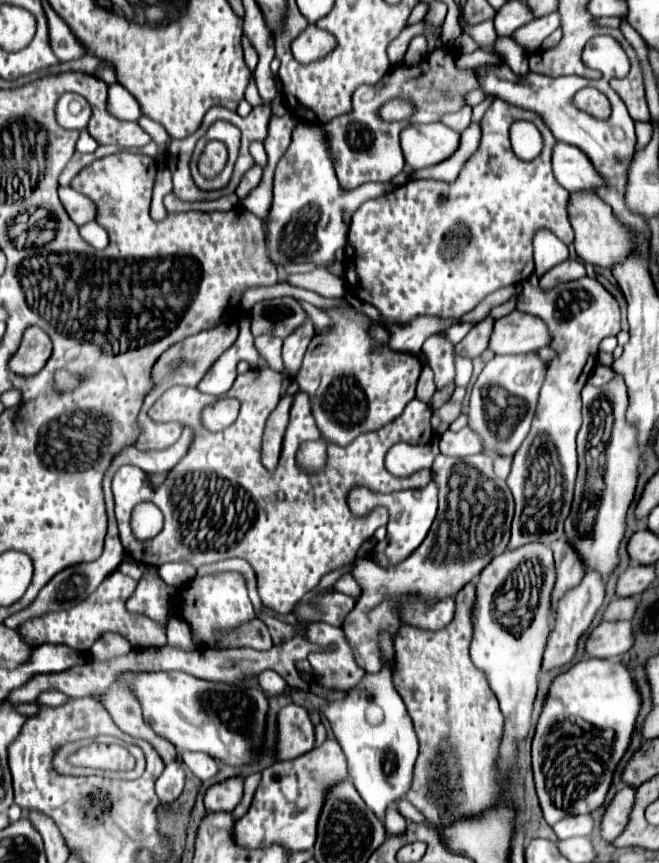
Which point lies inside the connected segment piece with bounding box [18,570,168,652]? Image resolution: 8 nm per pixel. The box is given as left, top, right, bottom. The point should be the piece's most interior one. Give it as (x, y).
(103, 611)

